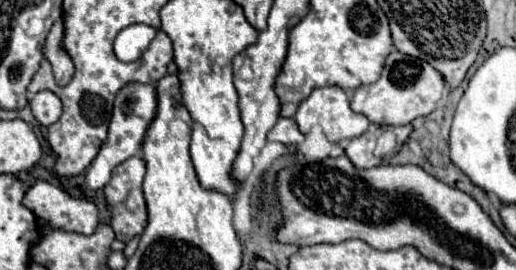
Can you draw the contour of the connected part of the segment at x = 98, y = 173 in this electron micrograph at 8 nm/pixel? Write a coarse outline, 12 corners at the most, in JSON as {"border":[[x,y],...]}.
{"border":[[125,85],[85,185],[97,191],[133,155],[157,107],[153,85]]}

